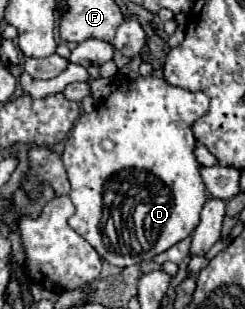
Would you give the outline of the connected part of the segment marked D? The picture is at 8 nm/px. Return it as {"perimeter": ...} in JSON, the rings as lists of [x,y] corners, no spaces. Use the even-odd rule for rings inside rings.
{"perimeter":[[[146,76],[134,82],[118,84],[106,102],[76,120],[62,152],[64,168],[72,184],[70,200],[76,208],[68,224],[110,264],[126,268],[138,264],[140,260],[152,260],[156,254],[162,254],[176,242],[190,236],[198,226],[200,210],[208,196],[202,176],[198,176],[200,164],[194,156],[196,138],[190,124],[194,124],[206,108],[206,94],[186,92],[166,84],[164,78]],[[104,138],[114,140],[114,150],[106,152],[100,146],[100,140]]]}

